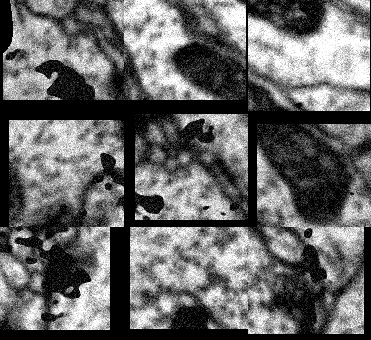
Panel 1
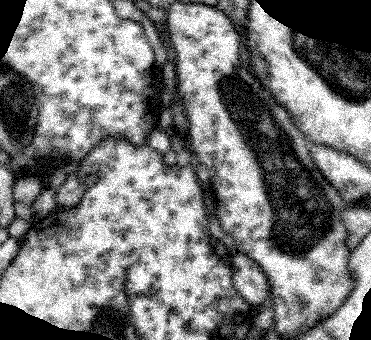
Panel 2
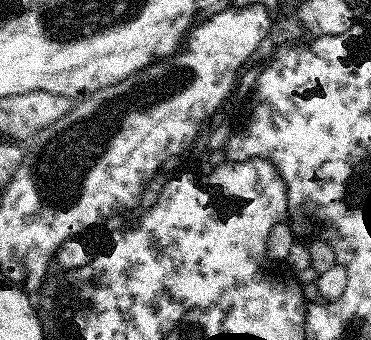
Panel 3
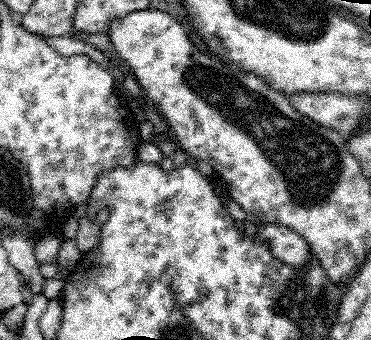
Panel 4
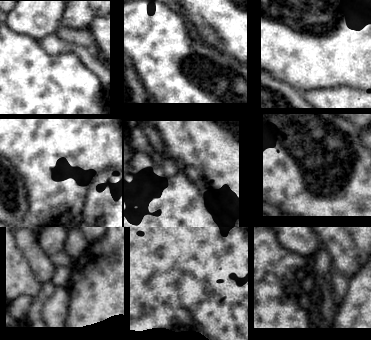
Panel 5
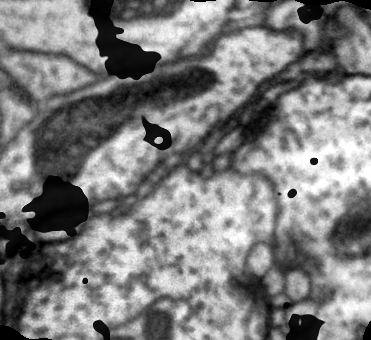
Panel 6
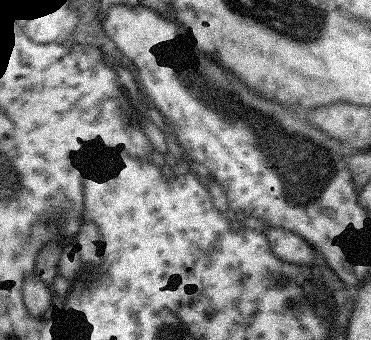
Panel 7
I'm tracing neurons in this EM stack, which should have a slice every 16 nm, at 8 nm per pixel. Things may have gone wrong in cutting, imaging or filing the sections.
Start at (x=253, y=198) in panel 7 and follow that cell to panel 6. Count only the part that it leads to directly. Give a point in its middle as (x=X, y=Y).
(x=96, y=145)

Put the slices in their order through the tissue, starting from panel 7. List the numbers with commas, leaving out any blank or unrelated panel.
7, 3, 6, 1, 5, 2, 4

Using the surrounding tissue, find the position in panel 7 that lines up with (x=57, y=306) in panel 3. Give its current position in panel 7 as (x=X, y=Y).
(x=330, y=300)

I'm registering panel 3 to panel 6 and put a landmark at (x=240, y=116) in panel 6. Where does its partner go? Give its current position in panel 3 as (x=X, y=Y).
(x=224, y=108)

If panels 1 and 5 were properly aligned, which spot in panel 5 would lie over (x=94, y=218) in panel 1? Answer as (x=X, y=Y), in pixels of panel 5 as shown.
(x=94, y=217)

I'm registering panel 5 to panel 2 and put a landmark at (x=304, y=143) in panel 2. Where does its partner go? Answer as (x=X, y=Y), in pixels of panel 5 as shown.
(x=297, y=94)

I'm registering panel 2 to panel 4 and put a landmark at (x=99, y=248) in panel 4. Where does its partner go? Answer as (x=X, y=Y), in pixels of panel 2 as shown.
(x=75, y=208)

